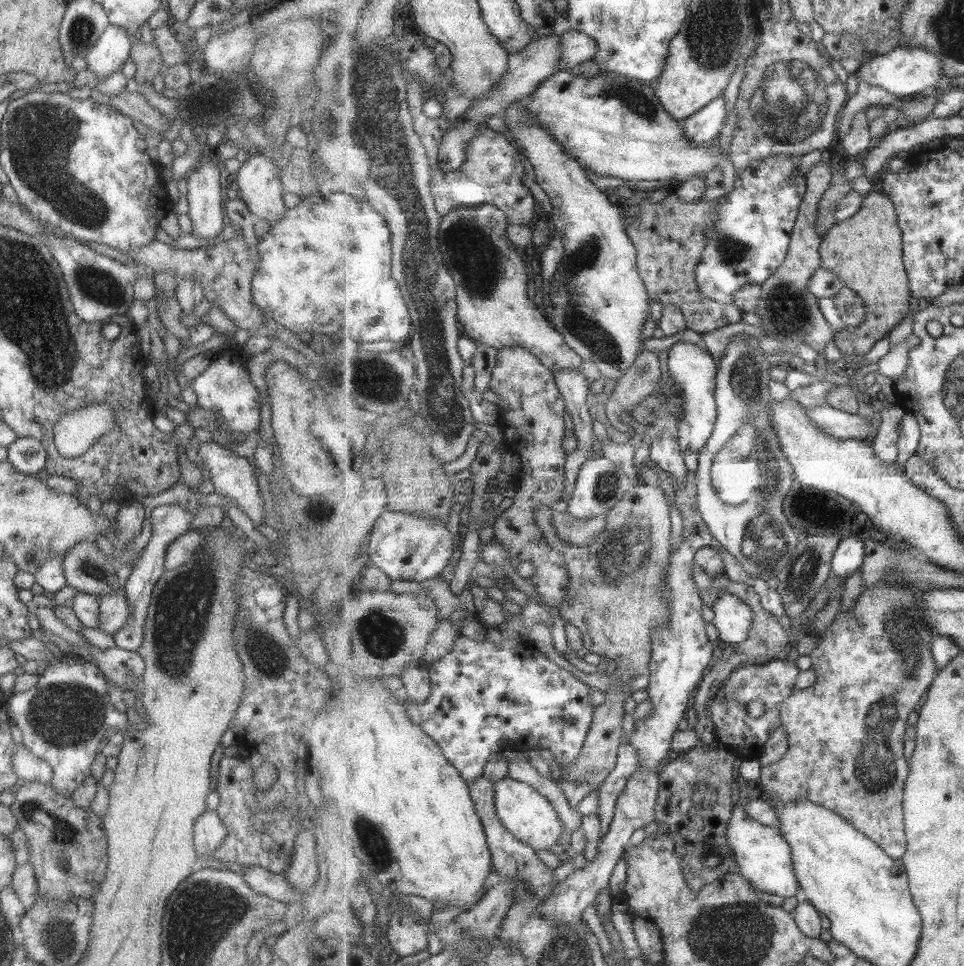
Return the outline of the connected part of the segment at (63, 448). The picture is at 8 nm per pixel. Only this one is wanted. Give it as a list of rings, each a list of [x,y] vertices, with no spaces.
[[[97,401],[69,411],[53,423],[55,449],[63,458],[79,457],[109,433],[115,423],[113,407],[107,401]]]

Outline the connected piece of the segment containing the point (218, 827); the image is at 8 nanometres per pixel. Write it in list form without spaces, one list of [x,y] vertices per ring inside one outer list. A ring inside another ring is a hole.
[[[205,809],[194,818],[192,843],[197,856],[212,859],[212,852],[221,844],[225,836],[225,827],[215,811]]]

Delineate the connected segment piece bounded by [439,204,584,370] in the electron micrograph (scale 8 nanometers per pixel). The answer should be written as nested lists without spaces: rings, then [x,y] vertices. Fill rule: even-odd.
[[[480,204],[477,206],[471,207],[461,207],[459,210],[453,210],[450,215],[445,215],[442,217],[440,224],[440,250],[444,253],[445,264],[448,265],[449,272],[456,278],[457,283],[457,300],[458,300],[458,319],[460,320],[461,329],[464,335],[475,339],[476,342],[481,342],[501,350],[505,347],[523,347],[525,350],[533,353],[541,363],[543,363],[547,368],[553,369],[564,369],[569,367],[578,367],[583,364],[584,358],[581,358],[577,352],[573,350],[568,345],[566,338],[561,334],[556,328],[553,329],[551,324],[545,319],[545,315],[541,314],[541,310],[537,310],[537,306],[533,304],[532,297],[528,294],[529,289],[529,272],[527,272],[527,264],[525,260],[519,256],[519,249],[511,243],[510,238],[507,234],[507,227],[510,224],[508,223],[508,217],[506,212],[503,212],[501,208],[493,206],[493,204]]]

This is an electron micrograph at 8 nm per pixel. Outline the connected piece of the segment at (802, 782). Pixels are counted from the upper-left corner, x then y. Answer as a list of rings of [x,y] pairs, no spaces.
[[[880,584],[873,590],[862,591],[855,600],[851,611],[837,613],[832,624],[822,635],[818,636],[819,643],[809,654],[812,660],[811,668],[817,676],[816,682],[810,687],[796,689],[782,704],[780,712],[782,728],[787,731],[790,742],[787,754],[777,762],[762,765],[758,781],[760,792],[765,792],[769,796],[769,800],[773,800],[773,802],[812,800],[825,808],[841,812],[841,816],[845,816],[855,828],[877,841],[877,844],[880,844],[881,848],[885,848],[885,852],[894,859],[902,859],[907,852],[904,794],[911,771],[910,759],[907,758],[905,752],[904,739],[908,727],[907,718],[909,718],[909,712],[913,711],[915,706],[919,704],[921,696],[929,691],[938,672],[932,653],[932,640],[935,638],[935,634],[932,634],[928,629],[926,620],[924,620],[922,615],[924,612],[920,608],[921,601],[921,592],[915,592],[915,590],[905,592],[905,588],[887,588],[887,584]]]

